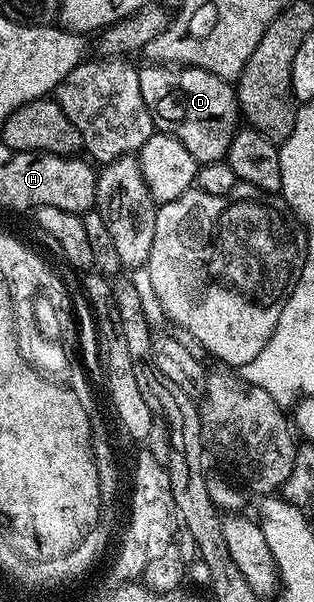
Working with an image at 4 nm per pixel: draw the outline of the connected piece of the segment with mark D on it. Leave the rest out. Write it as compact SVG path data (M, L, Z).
M147 64L138 69L140 79L140 95L144 95L144 107L148 107L148 115L152 115L155 130L160 133L172 133L202 165L212 164L225 158L234 134L240 128L240 110L238 94L235 86L225 77L217 77L203 69L189 67L167 67Z

